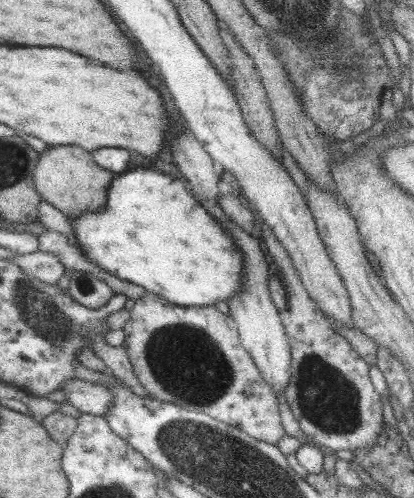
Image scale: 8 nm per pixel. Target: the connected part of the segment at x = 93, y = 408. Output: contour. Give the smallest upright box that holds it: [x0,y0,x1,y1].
[61,378,112,416]

